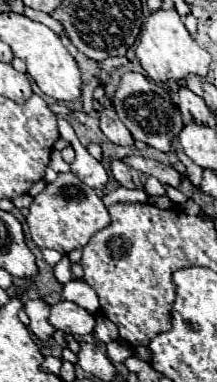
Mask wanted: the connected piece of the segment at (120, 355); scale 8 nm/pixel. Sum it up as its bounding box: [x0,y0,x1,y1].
[107,342,133,362]

